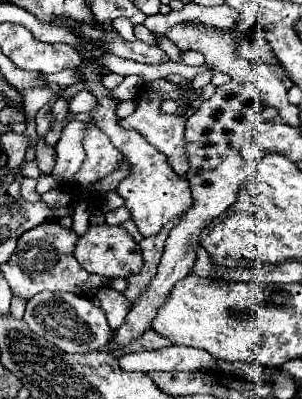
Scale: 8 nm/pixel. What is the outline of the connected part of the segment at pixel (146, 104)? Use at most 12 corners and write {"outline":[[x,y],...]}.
{"outline":[[139,91],[137,111],[121,121],[187,173],[185,119],[159,113],[163,99]]}

